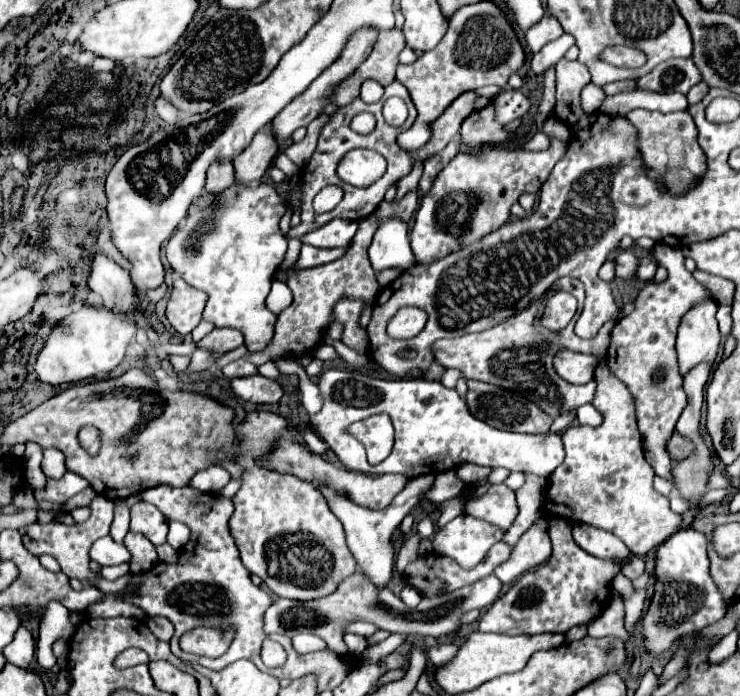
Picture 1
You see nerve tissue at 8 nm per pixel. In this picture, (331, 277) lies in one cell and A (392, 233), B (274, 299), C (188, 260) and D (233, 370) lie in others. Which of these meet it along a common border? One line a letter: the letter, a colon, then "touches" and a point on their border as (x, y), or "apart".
A: touches (373, 235)
B: touches (291, 301)
C: touches (271, 339)
D: touches (251, 362)

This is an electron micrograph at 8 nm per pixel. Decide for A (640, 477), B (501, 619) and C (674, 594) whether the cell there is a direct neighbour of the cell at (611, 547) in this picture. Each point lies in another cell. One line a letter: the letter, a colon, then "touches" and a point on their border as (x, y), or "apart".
A: touches (606, 530)
B: touches (589, 552)
C: apart

